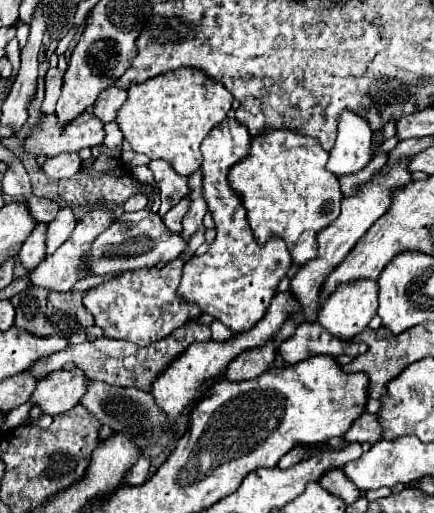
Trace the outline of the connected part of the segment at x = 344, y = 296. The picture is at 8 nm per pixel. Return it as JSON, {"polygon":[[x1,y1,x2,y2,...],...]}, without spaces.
{"polygon":[[360,279,336,287,318,313,318,323,338,339,362,333,378,309,378,283]]}

